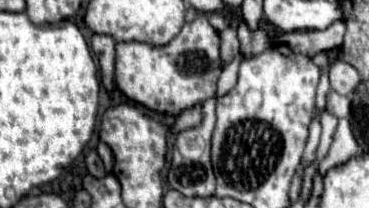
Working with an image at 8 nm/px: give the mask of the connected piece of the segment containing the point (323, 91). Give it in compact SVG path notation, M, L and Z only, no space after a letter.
M327 69L321 71L319 87L317 87L317 109L325 109L325 95L327 95Z

